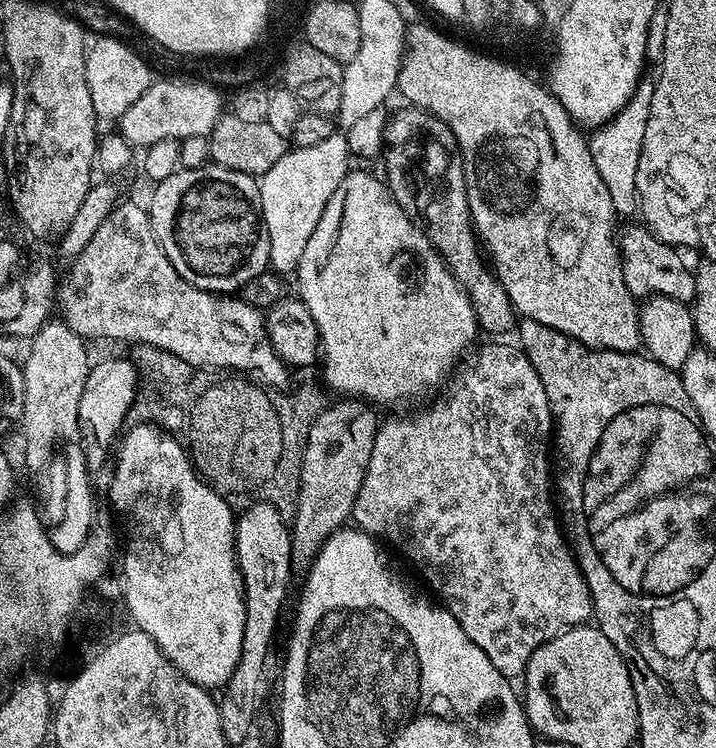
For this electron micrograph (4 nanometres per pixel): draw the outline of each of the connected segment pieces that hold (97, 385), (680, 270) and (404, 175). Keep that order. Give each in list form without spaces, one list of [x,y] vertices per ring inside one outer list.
[[[127,357],[108,358],[97,365],[95,363],[89,369],[86,386],[83,387],[82,401],[79,402],[79,414],[76,417],[80,430],[78,436],[89,473],[96,474],[105,466],[107,458],[109,461],[110,446],[119,437],[123,429],[122,424],[133,409],[138,381],[136,367]]]
[[[647,226],[639,227],[628,228],[625,232],[623,229],[618,236],[622,278],[626,282],[626,290],[630,290],[630,294],[637,298],[669,296],[678,302],[691,305],[696,298],[693,269],[684,265],[684,260],[680,257],[683,255],[673,245],[659,240]]]
[[[403,106],[391,113],[385,126],[384,143],[386,147],[382,152],[384,160],[384,172],[388,189],[392,192],[393,198],[402,206],[405,212],[415,224],[430,238],[430,242],[436,247],[436,251],[444,259],[445,264],[454,274],[454,278],[464,288],[474,306],[477,325],[488,332],[508,332],[517,327],[518,313],[513,308],[506,290],[500,285],[500,280],[487,263],[480,261],[482,248],[478,243],[476,225],[472,223],[472,214],[468,205],[468,191],[466,190],[466,178],[464,177],[464,162],[456,147],[456,139],[437,116],[425,112],[423,108],[415,106]]]

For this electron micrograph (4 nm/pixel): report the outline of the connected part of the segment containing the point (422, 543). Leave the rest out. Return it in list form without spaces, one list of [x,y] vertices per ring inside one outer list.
[[[512,344],[486,345],[472,361],[469,359],[451,377],[450,383],[443,389],[445,392],[441,400],[433,399],[429,408],[412,412],[409,416],[400,416],[397,420],[388,420],[385,424],[383,421],[377,427],[374,450],[370,454],[370,466],[366,466],[366,478],[358,490],[351,519],[360,531],[369,532],[381,542],[389,540],[394,547],[401,548],[420,567],[425,582],[437,592],[435,595],[439,603],[443,604],[450,614],[454,614],[454,618],[458,618],[462,630],[466,630],[474,646],[482,646],[482,650],[486,650],[486,658],[490,658],[490,662],[498,666],[503,676],[520,678],[523,677],[534,650],[541,648],[548,640],[553,640],[565,628],[587,625],[593,619],[594,613],[586,578],[580,573],[580,566],[576,563],[576,557],[562,531],[562,524],[554,507],[550,456],[548,460],[548,444],[550,448],[550,441],[554,436],[554,421],[546,390],[542,390],[542,378],[538,378],[538,370],[534,370],[523,348]]]

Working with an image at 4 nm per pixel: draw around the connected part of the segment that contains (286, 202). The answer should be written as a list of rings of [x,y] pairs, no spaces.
[[[333,132],[315,146],[289,149],[259,179],[260,211],[270,242],[269,265],[280,274],[293,273],[300,264],[303,250],[325,210],[330,195],[348,175],[352,155],[343,133]]]

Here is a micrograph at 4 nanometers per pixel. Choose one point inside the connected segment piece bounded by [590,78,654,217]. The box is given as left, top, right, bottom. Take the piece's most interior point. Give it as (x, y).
(615, 147)

